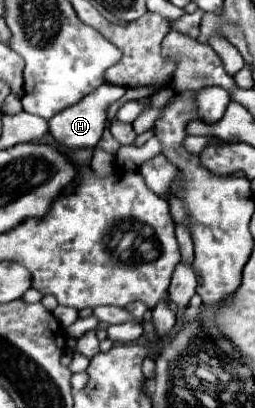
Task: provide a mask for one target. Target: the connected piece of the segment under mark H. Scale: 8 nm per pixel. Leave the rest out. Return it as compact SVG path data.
M115 84L99 86L95 92L85 96L81 102L77 102L75 106L65 108L63 112L55 114L49 120L51 136L57 142L65 144L67 148L93 148L101 140L101 134L103 134L103 130L107 126L107 110L109 110L109 106L113 102L117 102L123 94L125 94L125 88L121 88L121 86L115 86Z

